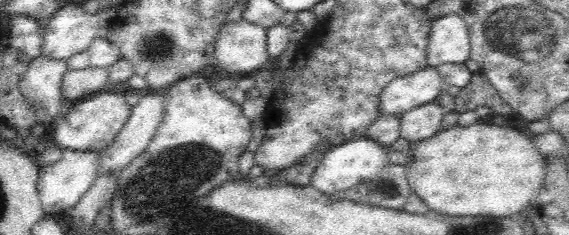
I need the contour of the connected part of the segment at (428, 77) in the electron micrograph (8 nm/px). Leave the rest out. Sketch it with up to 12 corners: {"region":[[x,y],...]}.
{"region":[[429,66],[395,77],[380,94],[380,113],[401,116],[432,103],[442,83]]}

